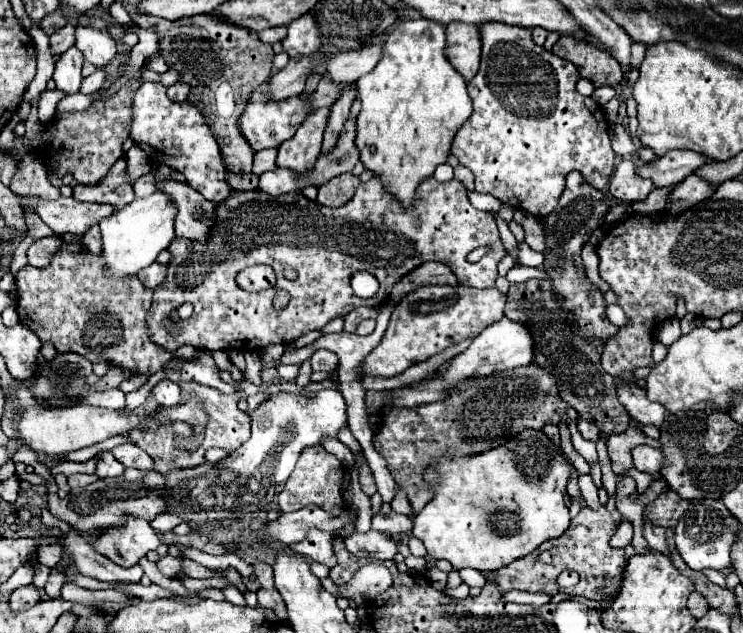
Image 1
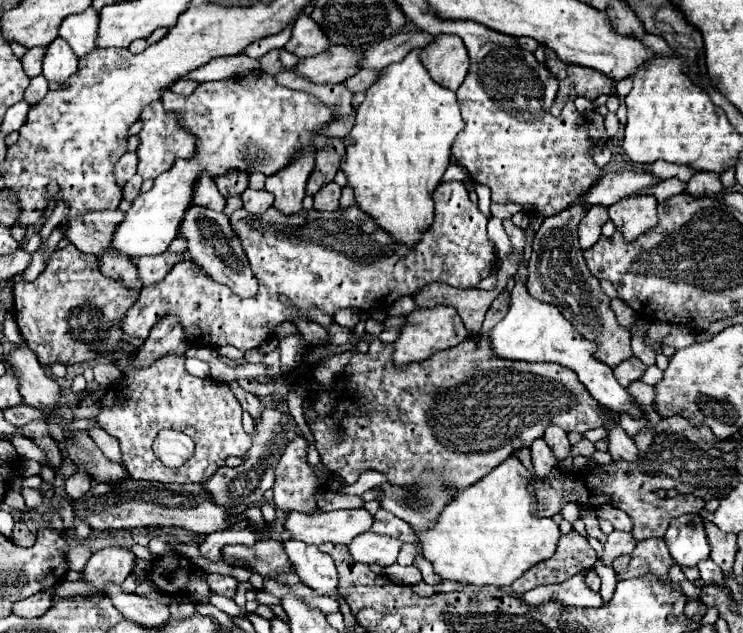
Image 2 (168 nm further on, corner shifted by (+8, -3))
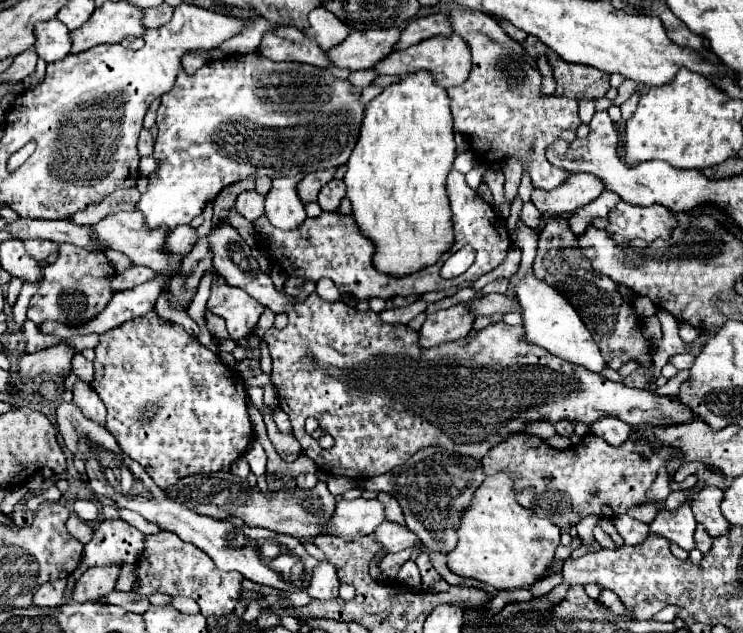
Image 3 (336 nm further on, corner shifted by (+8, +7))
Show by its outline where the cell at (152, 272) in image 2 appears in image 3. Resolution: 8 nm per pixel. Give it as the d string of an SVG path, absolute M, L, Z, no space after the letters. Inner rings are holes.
M177 226L171 232L169 240L167 240L167 252L185 256L185 254L189 254L193 250L195 242L197 242L197 230L195 228L191 228L191 226Z

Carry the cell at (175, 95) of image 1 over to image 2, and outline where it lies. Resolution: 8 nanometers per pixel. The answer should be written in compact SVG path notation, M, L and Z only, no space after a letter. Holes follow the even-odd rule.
M177 80L173 86L171 86L171 90L173 92L177 92L177 94L183 94L183 96L187 96L187 94L191 94L195 88L197 88L199 84L197 82L193 82L193 80Z

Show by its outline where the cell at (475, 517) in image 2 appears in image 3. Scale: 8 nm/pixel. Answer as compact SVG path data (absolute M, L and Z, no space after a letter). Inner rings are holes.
M499 472L489 476L475 492L475 502L461 514L459 544L447 554L447 566L465 578L475 578L497 590L517 590L535 584L549 574L559 546L559 528L515 502L511 476Z

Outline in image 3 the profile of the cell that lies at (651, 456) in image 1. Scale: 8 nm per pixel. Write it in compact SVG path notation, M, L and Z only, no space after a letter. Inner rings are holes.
M611 416L601 418L599 422L595 422L591 426L591 432L599 438L603 438L605 442L609 442L611 446L621 446L633 432L633 428L621 420L615 420Z

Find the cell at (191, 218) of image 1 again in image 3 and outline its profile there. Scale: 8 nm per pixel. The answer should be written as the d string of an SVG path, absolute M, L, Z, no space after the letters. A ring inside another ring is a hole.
M231 224L219 226L219 230L211 232L211 250L213 268L227 284L245 290L275 314L287 314L289 326L283 330L273 326L263 336L273 360L271 382L277 386L281 410L291 420L293 436L301 442L303 452L319 466L319 470L327 474L367 480L407 462L417 450L427 446L441 446L455 454L483 458L491 446L503 442L509 434L521 432L525 424L541 420L551 424L569 420L573 424L583 422L591 426L603 416L613 416L639 428L643 424L683 424L697 418L693 410L675 396L659 396L649 390L609 382L599 374L591 374L583 366L555 358L535 344L527 344L521 326L497 322L483 328L487 334L479 334L479 338L467 346L463 342L445 342L435 348L421 348L417 346L415 330L405 324L387 324L373 310L359 312L341 300L327 302L317 292L311 292L303 302L297 302L293 296L275 290L273 280L261 272L257 260L251 256L251 248ZM495 330L499 330L499 334L495 334ZM497 386L499 396L487 396L495 392ZM309 416L317 418L319 426L333 436L333 448L321 448L317 440L305 432L305 420Z

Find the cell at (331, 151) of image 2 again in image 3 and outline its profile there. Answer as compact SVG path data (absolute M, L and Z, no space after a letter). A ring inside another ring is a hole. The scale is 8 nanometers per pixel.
M331 168L331 170L317 170L317 172L307 174L307 176L297 184L297 194L299 194L301 202L303 202L303 204L315 202L319 190L333 178L333 174L335 174L335 168Z

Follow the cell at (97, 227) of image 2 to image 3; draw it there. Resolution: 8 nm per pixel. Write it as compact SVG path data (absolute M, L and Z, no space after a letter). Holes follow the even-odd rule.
M141 210L111 214L111 216L103 218L101 222L97 222L93 226L93 230L95 230L95 240L107 242L109 248L115 248L115 250L127 254L139 266L147 266L147 268L163 274L163 276L169 276L169 278L177 276L179 270L181 270L183 256L179 258L179 256L171 256L171 254L165 252L165 242L167 242L167 236L171 234L171 230L167 230L167 226L149 230L145 220L143 220L143 212Z

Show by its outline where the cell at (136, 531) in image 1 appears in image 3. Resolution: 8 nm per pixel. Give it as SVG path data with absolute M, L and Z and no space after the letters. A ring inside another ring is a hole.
M105 566L105 568L89 568L73 588L73 602L99 602L105 594L109 594L115 588L115 582L119 578L117 566Z

